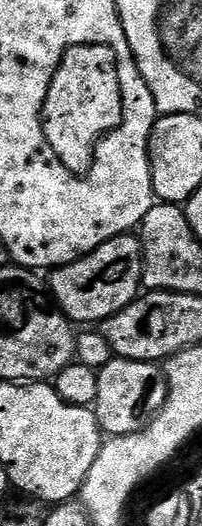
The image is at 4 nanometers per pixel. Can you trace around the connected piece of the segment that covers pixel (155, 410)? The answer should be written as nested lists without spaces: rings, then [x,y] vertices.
[[[113,357],[97,371],[99,396],[95,396],[91,407],[97,423],[101,425],[102,435],[118,438],[139,432],[160,414],[169,395],[169,379],[164,369],[155,362],[140,362],[126,358]]]

